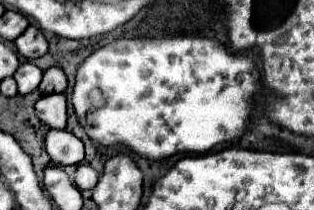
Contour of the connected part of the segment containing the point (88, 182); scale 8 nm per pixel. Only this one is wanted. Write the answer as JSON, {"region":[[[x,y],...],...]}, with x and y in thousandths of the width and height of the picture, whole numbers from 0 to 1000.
{"region":[[[255,776],[236,862],[242,862],[242,881],[255,900],[293,900],[306,881],[306,862],[312,862],[312,824],[280,776]]]}

